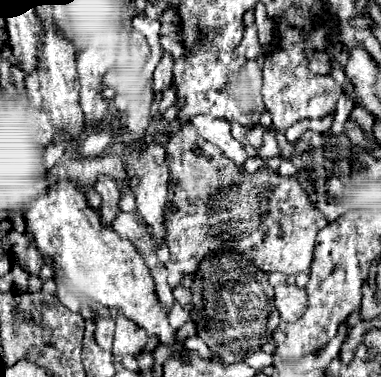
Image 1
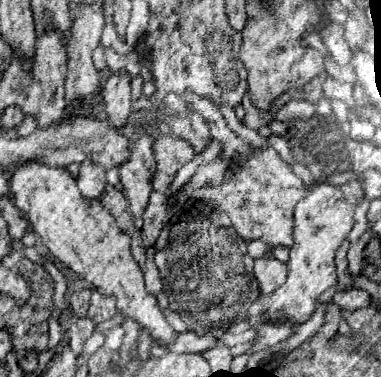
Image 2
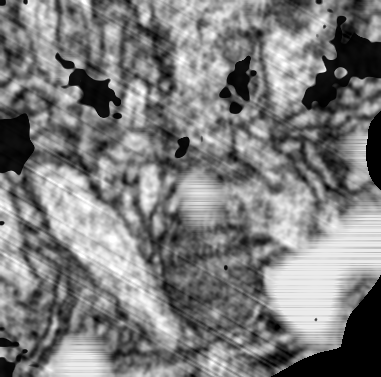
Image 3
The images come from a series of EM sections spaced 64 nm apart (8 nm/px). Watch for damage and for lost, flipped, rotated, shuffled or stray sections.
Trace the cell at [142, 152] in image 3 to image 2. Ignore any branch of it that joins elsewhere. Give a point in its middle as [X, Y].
[78, 139]

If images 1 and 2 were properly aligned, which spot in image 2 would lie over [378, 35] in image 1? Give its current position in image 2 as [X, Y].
[363, 8]

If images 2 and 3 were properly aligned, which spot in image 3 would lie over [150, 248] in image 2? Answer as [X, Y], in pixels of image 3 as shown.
[156, 243]

